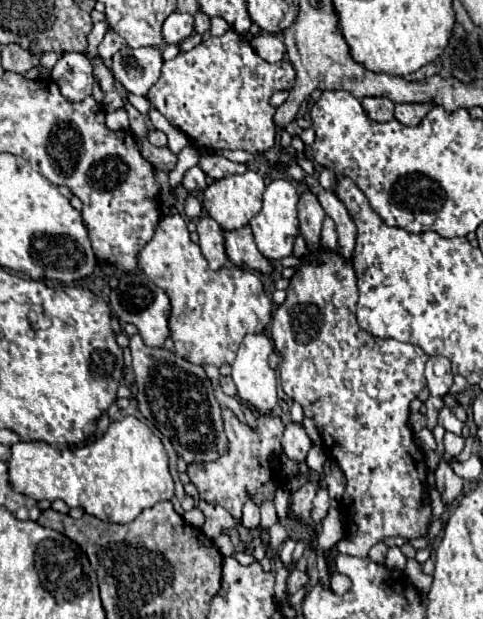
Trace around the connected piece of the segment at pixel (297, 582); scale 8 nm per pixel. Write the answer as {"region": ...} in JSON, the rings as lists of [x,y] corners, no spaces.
{"region":[[[291,571],[291,575],[289,575],[289,581],[287,581],[287,593],[289,595],[293,595],[293,593],[297,593],[303,585],[307,585],[309,583],[309,575],[305,573],[305,571]]]}

